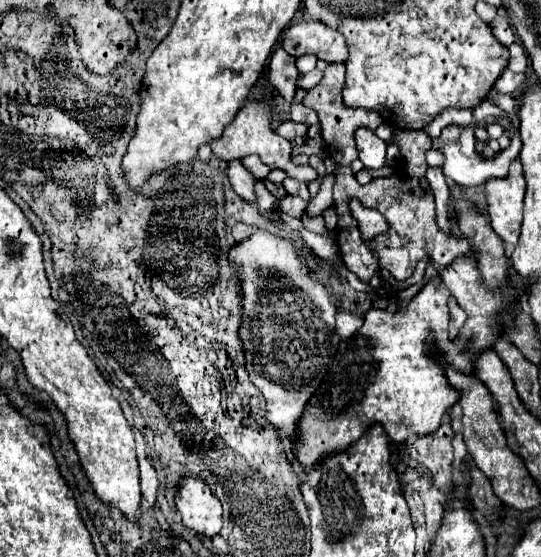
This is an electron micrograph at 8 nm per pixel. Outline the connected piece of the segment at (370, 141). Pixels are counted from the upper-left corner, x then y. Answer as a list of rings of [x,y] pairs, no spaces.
[[[358,128],[356,134],[356,146],[360,152],[360,160],[366,168],[382,168],[386,158],[386,142],[380,140],[372,130]]]

